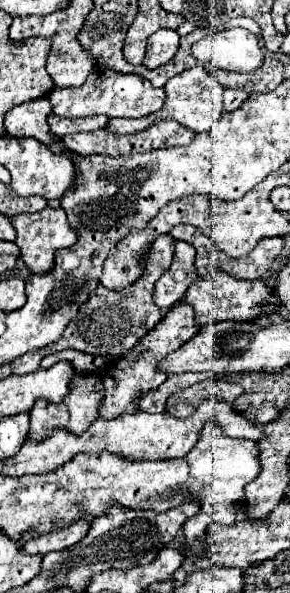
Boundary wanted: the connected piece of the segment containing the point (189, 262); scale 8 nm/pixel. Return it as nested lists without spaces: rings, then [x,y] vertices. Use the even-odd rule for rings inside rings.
[[[177,241],[175,243],[175,259],[173,265],[161,275],[161,279],[155,283],[155,303],[165,313],[169,307],[173,307],[179,299],[183,299],[185,289],[189,289],[189,283],[197,281],[195,271],[195,249],[189,243]]]

